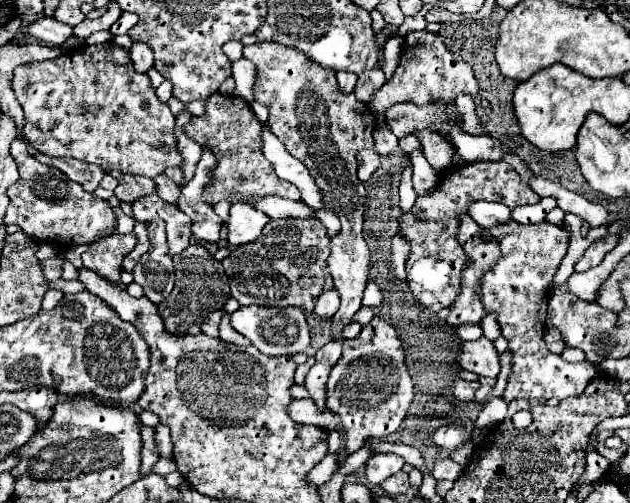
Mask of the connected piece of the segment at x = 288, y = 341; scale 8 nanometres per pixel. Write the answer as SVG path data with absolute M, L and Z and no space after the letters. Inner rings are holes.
M242 306L230 314L230 326L242 336L246 336L266 356L292 356L304 352L310 344L310 332L304 312L298 308Z

